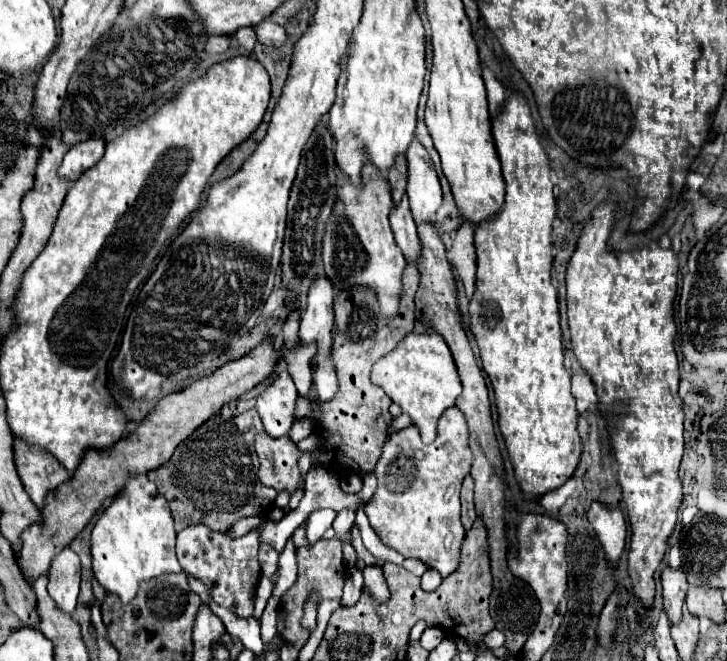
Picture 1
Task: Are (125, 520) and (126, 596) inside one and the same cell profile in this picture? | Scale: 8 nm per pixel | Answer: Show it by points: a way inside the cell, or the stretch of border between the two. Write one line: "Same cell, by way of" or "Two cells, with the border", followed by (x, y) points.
Same cell, by way of (121, 571)

